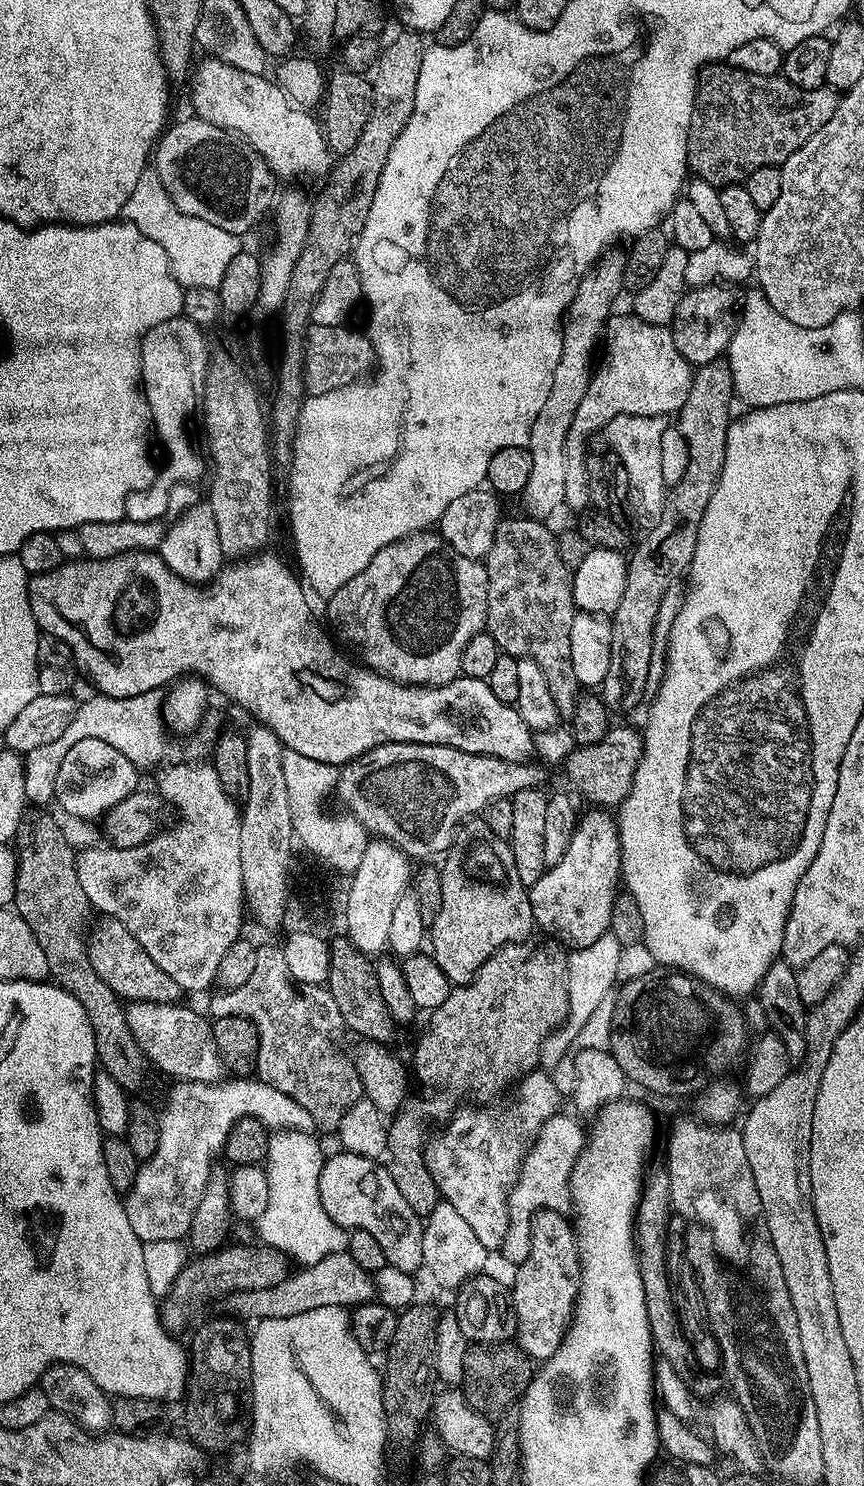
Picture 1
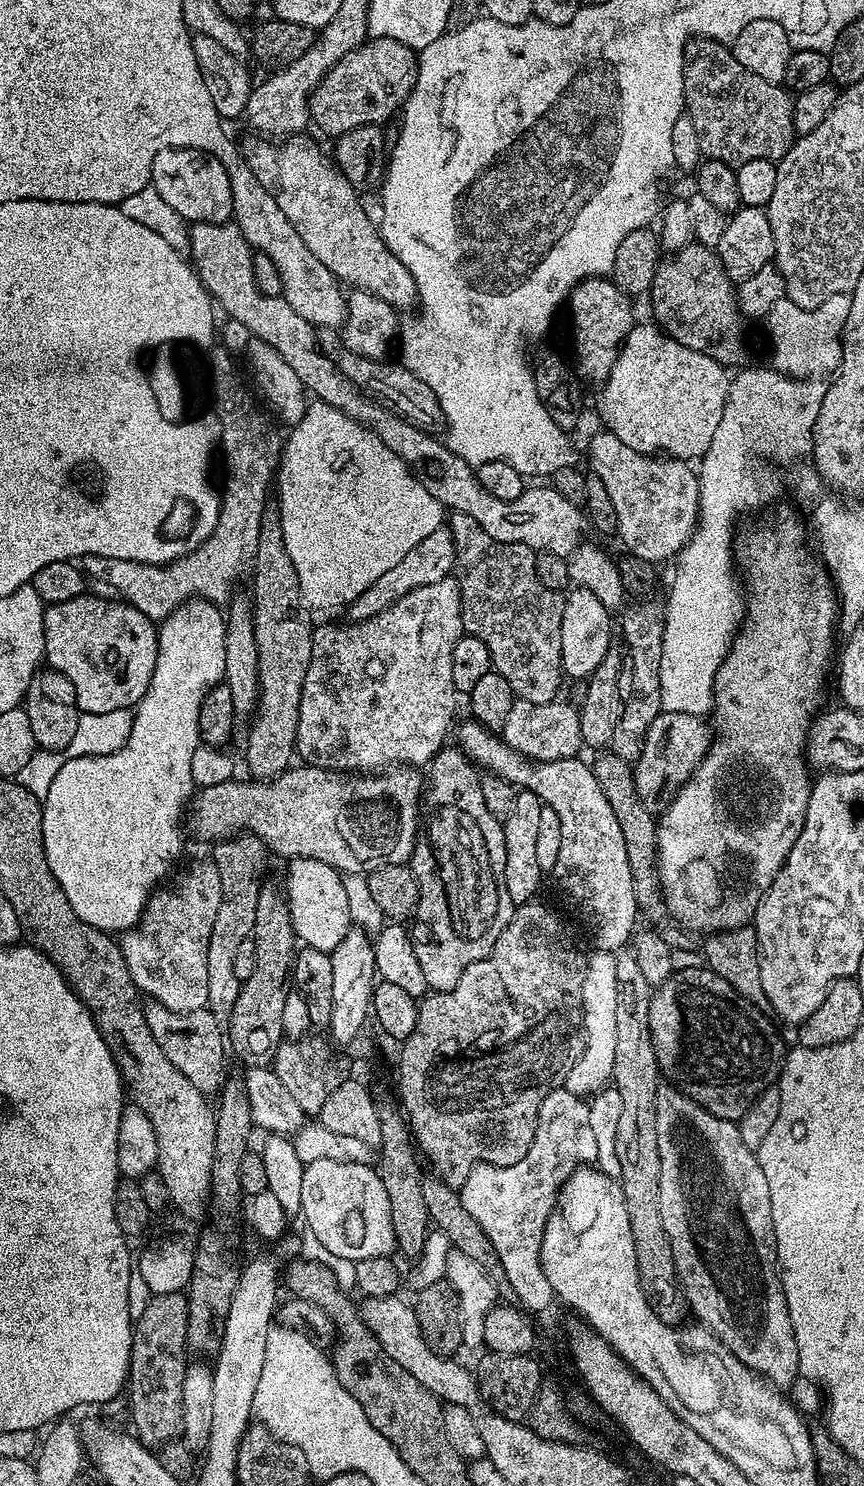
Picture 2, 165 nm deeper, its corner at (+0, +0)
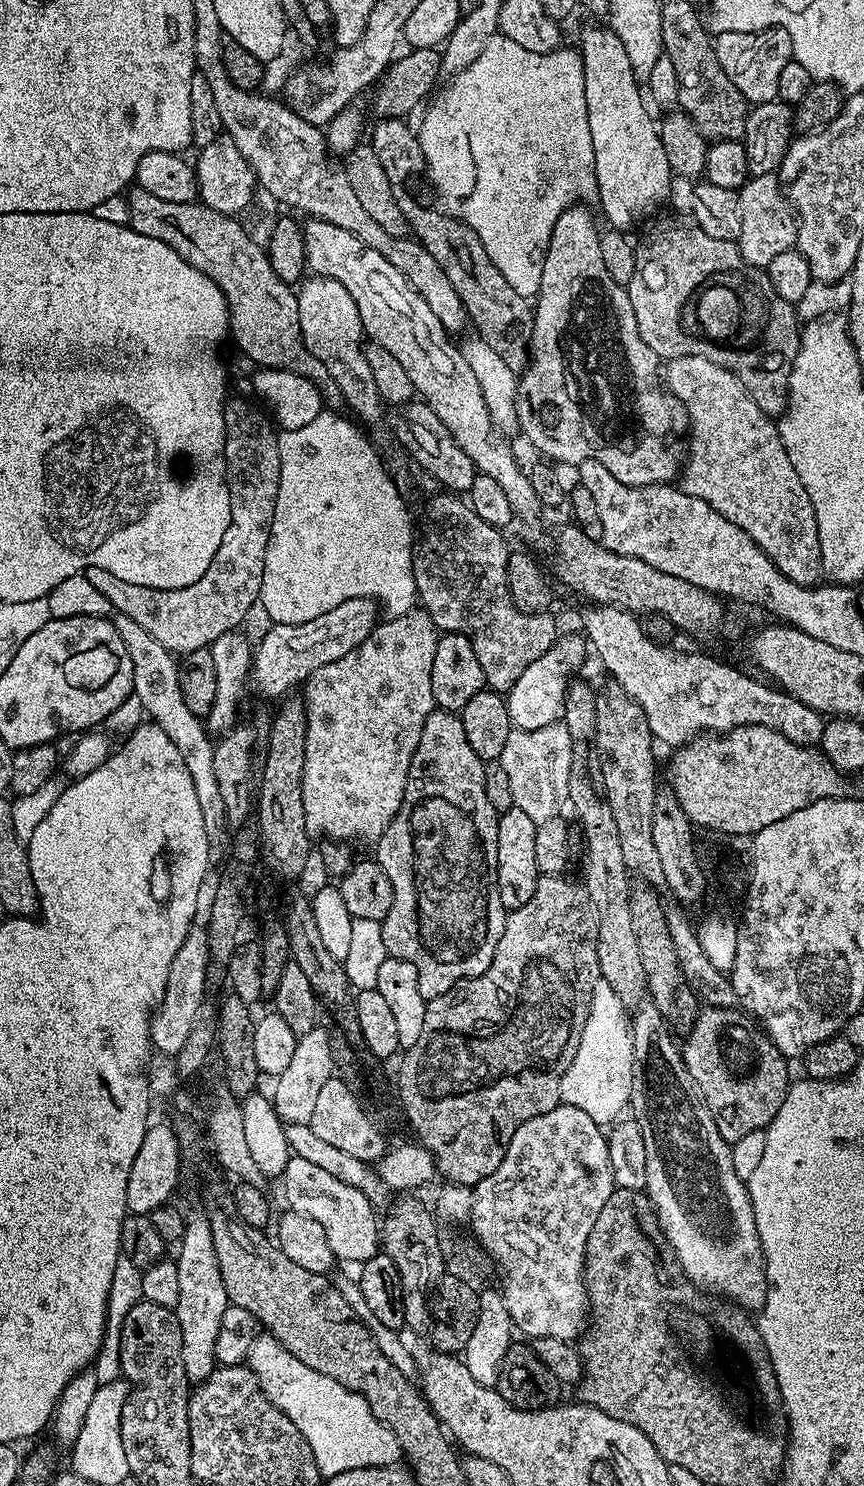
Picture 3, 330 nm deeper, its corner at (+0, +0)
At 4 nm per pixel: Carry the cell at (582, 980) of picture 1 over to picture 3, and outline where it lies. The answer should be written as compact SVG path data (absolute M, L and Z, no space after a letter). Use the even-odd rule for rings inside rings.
M598 979L594 982L586 1026L582 1026L578 1054L574 1054L566 1074L562 1074L560 1103L578 1106L578 1110L590 1114L596 1124L608 1126L621 1115L623 1108L625 1111L629 1107L631 1081L632 1033L626 1009L606 981Z

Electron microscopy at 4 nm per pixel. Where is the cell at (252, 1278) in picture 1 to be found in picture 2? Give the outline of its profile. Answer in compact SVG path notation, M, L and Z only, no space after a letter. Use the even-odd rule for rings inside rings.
M183 1291L153 1295L146 1310L135 1317L126 1397L132 1407L134 1435L141 1444L163 1446L181 1435L182 1382L190 1367L190 1360L184 1357L188 1348L187 1325L188 1298Z

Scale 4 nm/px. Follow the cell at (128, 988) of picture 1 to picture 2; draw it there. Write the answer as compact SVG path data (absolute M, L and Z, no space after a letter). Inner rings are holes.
M155 1002L149 1005L144 1008L146 1026L150 1026L150 1034L154 1034L158 1046L162 1046L162 1054L166 1054L166 1058L170 1058L170 1062L174 1062L174 1066L178 1066L178 1070L182 1070L182 1074L186 1074L186 1078L190 1078L200 1092L219 1093L226 1079L223 1068L226 1036L217 1014L207 1007L193 1012L175 1012Z

